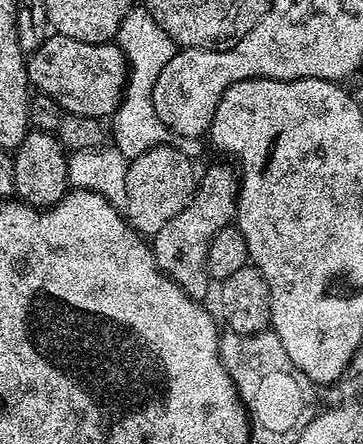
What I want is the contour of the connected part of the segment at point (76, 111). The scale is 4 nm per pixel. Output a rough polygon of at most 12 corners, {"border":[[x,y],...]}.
{"border":[[51,33],[27,82],[66,114],[100,121],[124,99],[115,41]]}

